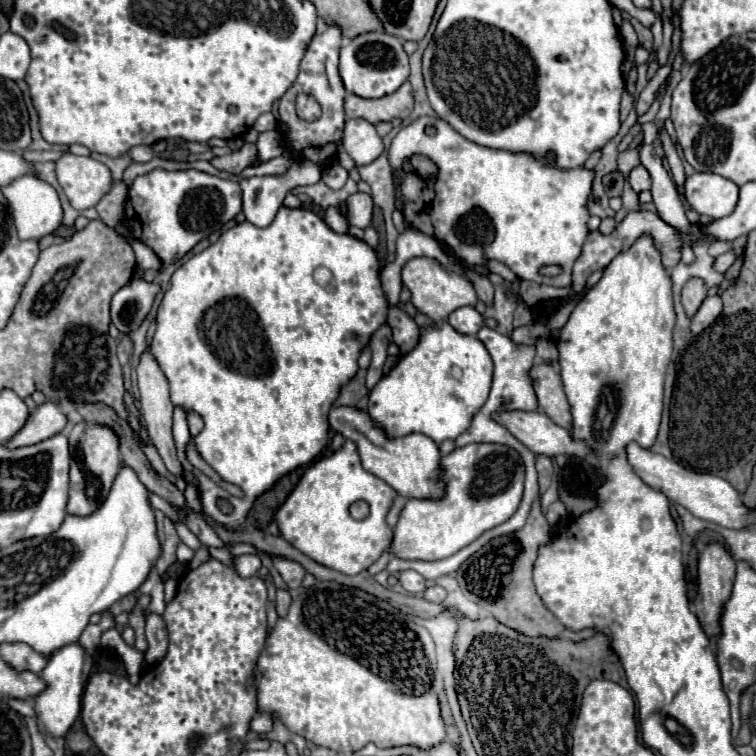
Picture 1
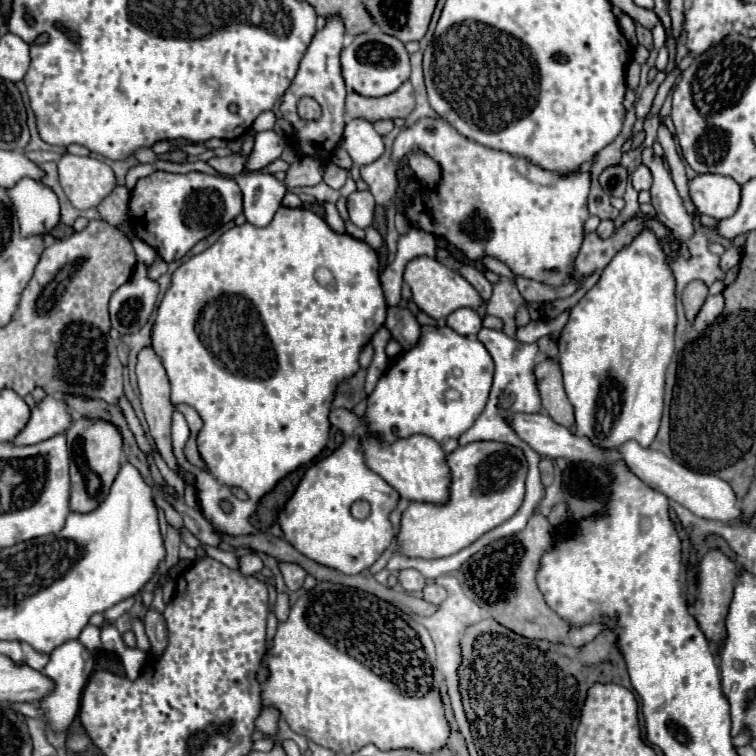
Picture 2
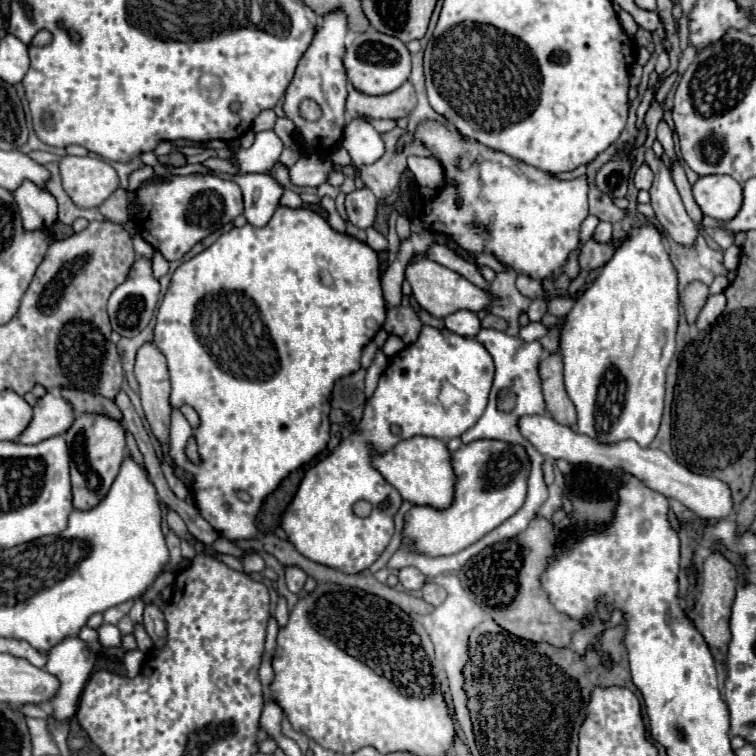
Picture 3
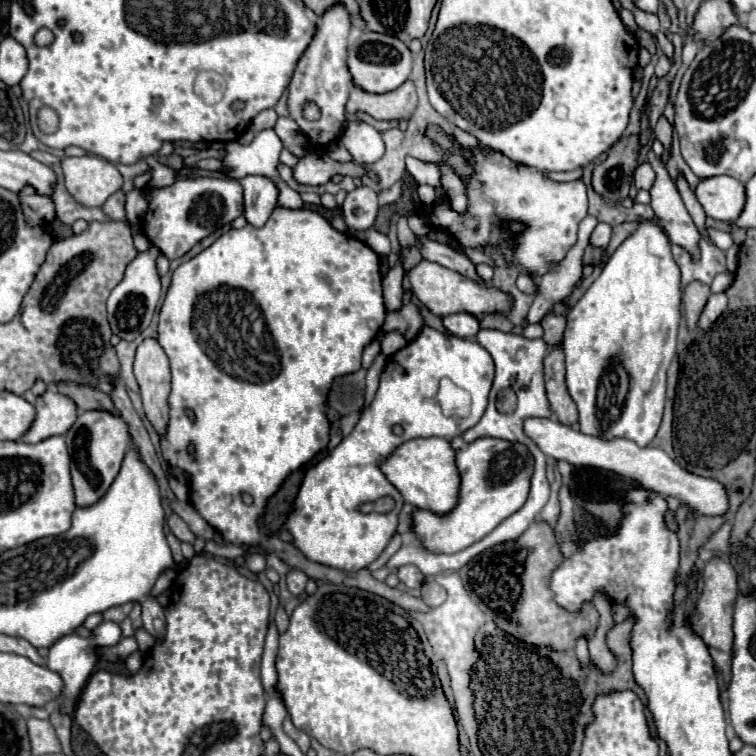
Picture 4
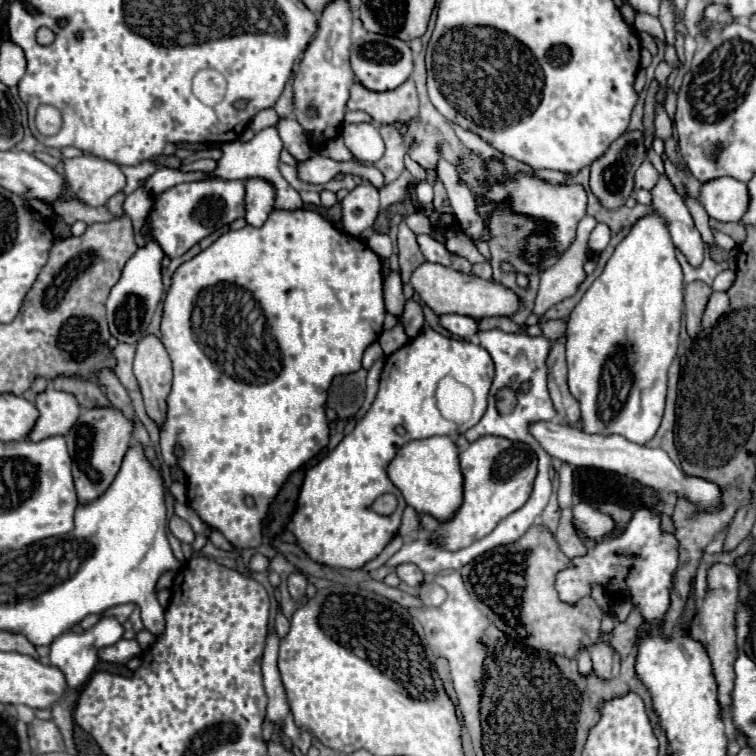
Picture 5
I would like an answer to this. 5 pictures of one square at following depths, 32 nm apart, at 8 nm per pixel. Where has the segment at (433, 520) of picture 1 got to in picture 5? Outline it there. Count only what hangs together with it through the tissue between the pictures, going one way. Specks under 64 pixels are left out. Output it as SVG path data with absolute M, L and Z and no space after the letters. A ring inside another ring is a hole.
M482 436L472 442L468 450L460 452L460 470L464 476L464 498L454 516L448 520L438 520L430 514L418 514L420 530L430 534L432 544L448 552L456 552L484 538L500 520L524 506L536 476L536 456L522 442L512 442L498 436Z

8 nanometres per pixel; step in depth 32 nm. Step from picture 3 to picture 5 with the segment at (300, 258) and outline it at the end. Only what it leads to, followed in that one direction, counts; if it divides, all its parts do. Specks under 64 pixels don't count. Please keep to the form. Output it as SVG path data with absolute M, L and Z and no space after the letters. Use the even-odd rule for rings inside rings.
M274 210L274 212L268 216L268 220L266 220L264 226L260 226L260 228L244 226L242 230L230 230L230 232L222 234L212 246L208 246L208 248L202 250L198 256L194 256L192 260L184 262L182 266L178 266L178 270L174 272L174 276L172 276L172 286L170 286L170 290L168 290L168 294L166 294L166 300L164 300L164 312L162 312L162 322L160 322L160 332L162 332L160 340L162 340L162 344L164 344L166 352L168 352L168 356L170 356L170 360L172 360L172 368L174 368L172 392L170 392L168 400L166 400L166 402L168 402L168 418L166 418L166 424L164 424L162 432L160 432L160 454L162 454L162 460L164 460L166 466L169 468L180 467L186 472L188 482L190 482L190 484L188 484L188 504L190 504L190 508L194 508L194 510L198 512L198 516L200 516L210 528L220 530L220 532L226 536L226 539L237 548L256 548L262 544L262 520L266 518L268 504L272 502L272 498L278 494L278 490L280 490L280 486L284 484L284 480L286 480L294 470L298 470L298 468L304 466L308 460L312 460L320 450L326 448L328 445L330 429L326 414L324 414L324 408L326 408L326 390L328 390L328 386L330 386L330 382L332 382L334 376L350 374L350 372L356 372L356 370L362 368L362 366L360 366L362 354L364 354L366 346L370 346L374 340L378 340L378 336L380 336L380 332L382 332L384 316L386 316L386 310L384 310L384 298L382 298L380 258L378 258L364 242L360 242L358 238L354 238L354 236L350 236L350 234L346 234L346 232L336 230L328 220L324 220L318 212L312 212L312 210ZM244 496L252 496L252 498L254 498L254 506L246 506Z

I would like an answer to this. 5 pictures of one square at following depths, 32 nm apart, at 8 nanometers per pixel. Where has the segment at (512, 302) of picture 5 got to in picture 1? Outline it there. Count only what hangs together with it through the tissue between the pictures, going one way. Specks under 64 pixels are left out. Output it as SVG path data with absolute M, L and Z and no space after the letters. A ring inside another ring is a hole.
M412 258L404 264L402 268L402 284L410 290L412 298L410 302L414 304L414 308L422 314L426 314L428 318L432 318L434 322L438 320L446 320L450 312L454 312L460 306L474 306L478 296L474 292L474 286L464 280L462 276L450 272L448 268L444 268L442 264L438 264L432 258Z

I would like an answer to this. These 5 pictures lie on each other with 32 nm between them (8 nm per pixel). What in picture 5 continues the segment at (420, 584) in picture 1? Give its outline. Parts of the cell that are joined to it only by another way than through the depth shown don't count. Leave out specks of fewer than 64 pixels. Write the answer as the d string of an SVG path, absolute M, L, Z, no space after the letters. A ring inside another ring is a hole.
M400 564L396 568L396 574L408 586L420 586L422 584L422 578L424 578L424 574L420 572L420 568L416 568L414 564Z

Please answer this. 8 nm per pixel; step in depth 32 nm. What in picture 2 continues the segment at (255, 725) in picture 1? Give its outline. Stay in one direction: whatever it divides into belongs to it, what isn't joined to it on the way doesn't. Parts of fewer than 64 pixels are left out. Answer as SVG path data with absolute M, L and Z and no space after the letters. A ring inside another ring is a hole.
M274 708L262 710L262 714L260 714L258 720L256 720L256 730L262 732L262 734L266 734L266 736L272 736L272 734L276 732L278 718L280 718L280 714L278 714Z

